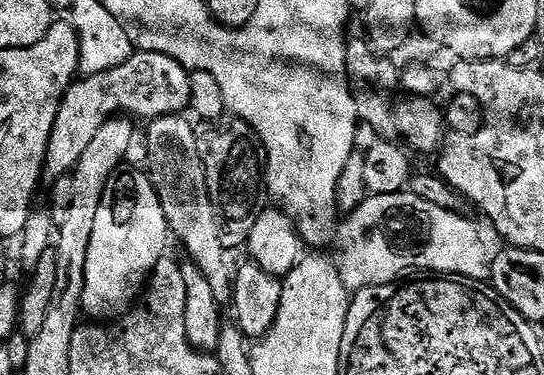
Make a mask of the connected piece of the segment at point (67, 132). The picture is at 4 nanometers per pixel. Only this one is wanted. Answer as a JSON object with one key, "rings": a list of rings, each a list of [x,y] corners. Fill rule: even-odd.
{"rings":[[[134,51],[127,62],[117,68],[78,79],[61,99],[49,148],[45,152],[44,179],[52,182],[70,175],[77,167],[83,150],[91,146],[95,134],[99,134],[101,127],[118,113],[148,122],[160,116],[184,113],[190,107],[190,98],[191,76],[188,67],[158,52]]]}

